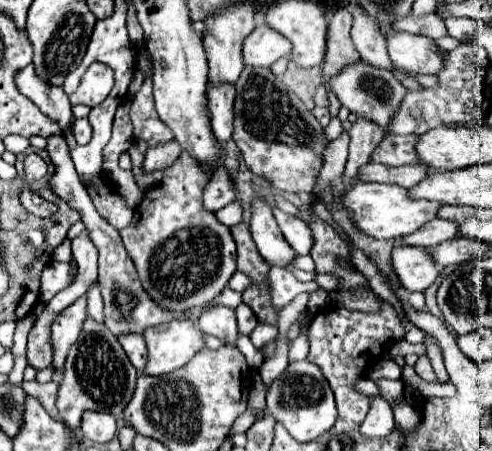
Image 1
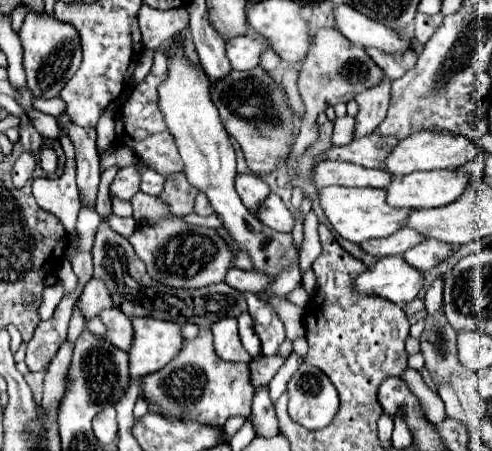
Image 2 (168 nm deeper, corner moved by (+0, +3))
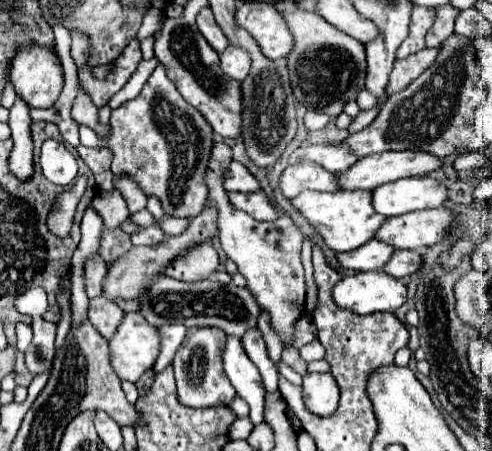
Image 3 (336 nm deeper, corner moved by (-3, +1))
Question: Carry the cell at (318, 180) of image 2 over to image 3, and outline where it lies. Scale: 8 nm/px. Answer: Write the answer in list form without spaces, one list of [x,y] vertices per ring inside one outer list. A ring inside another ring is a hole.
[[[300,162],[288,166],[280,178],[280,188],[286,198],[294,198],[304,190],[320,190],[320,192],[336,192],[340,184],[336,182],[336,174],[316,166],[316,162]]]

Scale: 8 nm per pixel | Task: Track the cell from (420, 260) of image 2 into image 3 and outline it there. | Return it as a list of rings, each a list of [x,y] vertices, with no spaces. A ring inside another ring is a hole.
[[[396,250],[390,258],[390,262],[384,266],[384,272],[388,272],[394,278],[408,278],[414,272],[420,270],[424,258],[420,252],[412,252],[412,250]]]

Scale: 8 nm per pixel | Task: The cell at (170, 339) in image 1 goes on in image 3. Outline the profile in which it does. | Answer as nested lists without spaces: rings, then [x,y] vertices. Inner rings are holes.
[[[128,312],[108,342],[112,350],[112,366],[122,380],[136,382],[156,364],[160,354],[160,332],[148,324],[140,312]]]

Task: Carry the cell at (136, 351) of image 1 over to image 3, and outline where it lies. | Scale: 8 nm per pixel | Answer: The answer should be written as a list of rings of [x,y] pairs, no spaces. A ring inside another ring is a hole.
[[[98,296],[90,300],[90,308],[88,308],[88,318],[92,320],[94,328],[106,338],[112,340],[112,334],[116,334],[122,318],[124,318],[124,310],[116,306],[116,302]]]

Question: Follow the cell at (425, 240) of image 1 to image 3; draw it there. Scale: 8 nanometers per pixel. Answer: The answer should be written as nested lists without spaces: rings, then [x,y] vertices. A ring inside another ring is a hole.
[[[368,242],[356,250],[338,254],[338,260],[344,268],[350,270],[360,270],[360,272],[368,272],[368,270],[382,270],[384,262],[388,262],[390,254],[392,254],[392,246],[388,246],[388,242]]]

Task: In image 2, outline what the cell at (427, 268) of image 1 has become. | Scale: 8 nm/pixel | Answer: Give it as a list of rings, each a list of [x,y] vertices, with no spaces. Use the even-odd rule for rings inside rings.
[[[387,256],[385,260],[377,260],[375,266],[353,278],[353,288],[359,294],[379,296],[395,304],[411,302],[419,294],[421,286],[423,274],[413,272],[413,268],[403,264],[401,256]]]

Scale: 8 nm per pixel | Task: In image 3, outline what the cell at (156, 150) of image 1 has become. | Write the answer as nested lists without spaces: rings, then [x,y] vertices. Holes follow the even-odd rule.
[[[100,190],[96,192],[94,200],[92,200],[92,208],[104,218],[104,226],[108,230],[118,228],[126,218],[128,218],[128,208],[126,208],[126,200],[120,194],[120,190]]]

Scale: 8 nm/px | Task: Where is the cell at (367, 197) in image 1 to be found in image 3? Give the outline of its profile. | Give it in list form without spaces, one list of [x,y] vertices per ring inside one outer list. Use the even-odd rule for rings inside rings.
[[[340,190],[340,192],[302,192],[292,198],[292,204],[304,214],[304,218],[322,234],[324,242],[336,252],[354,250],[376,236],[376,230],[384,222],[382,214],[376,214],[372,206],[372,192],[368,190]]]

